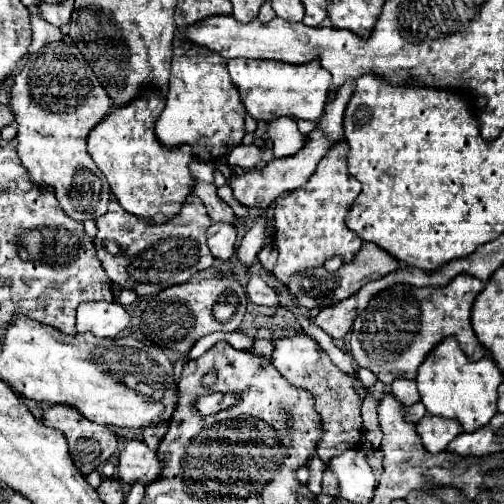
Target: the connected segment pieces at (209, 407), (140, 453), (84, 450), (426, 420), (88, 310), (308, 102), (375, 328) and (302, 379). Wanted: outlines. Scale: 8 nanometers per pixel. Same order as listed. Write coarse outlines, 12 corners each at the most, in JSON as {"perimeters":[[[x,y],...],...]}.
{"perimeters":[[[214,392],[200,398],[196,406],[202,414],[232,406],[236,396]],[[144,442],[120,448],[118,478],[156,482],[162,462]],[[64,404],[44,412],[82,474],[102,468],[118,434]],[[426,414],[418,422],[424,448],[436,454],[462,432],[456,420]],[[116,302],[78,306],[78,332],[116,338],[130,322]],[[234,58],[254,120],[320,120],[332,82],[320,60]],[[484,284],[380,290],[352,324],[352,358],[414,380],[446,336],[488,350],[470,322]],[[306,334],[274,340],[272,362],[306,388],[328,462],[362,440],[360,398]]]}

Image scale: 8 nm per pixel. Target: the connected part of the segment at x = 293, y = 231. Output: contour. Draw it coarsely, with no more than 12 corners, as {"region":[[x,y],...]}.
{"region":[[346,140],[310,180],[276,200],[274,276],[282,284],[332,256],[352,262],[346,226],[360,182]]}

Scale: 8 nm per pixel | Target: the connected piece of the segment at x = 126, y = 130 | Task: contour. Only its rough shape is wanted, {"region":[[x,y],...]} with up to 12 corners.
{"region":[[144,88],[112,106],[88,152],[130,214],[166,222],[194,184],[192,148],[154,124]]}

